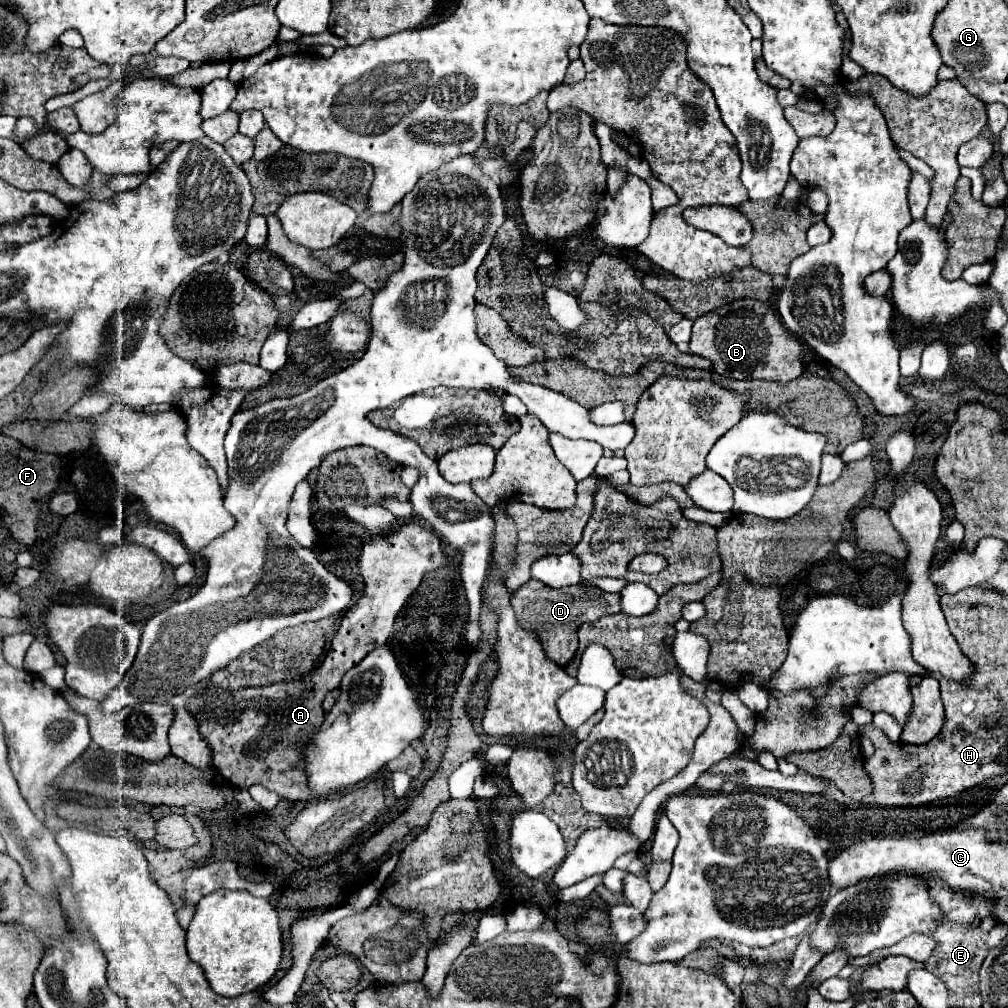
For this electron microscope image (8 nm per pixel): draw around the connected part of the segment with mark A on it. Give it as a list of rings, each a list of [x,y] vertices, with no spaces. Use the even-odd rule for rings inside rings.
[[[417,520],[399,526],[391,534],[367,538],[359,558],[359,572],[365,582],[363,598],[345,612],[331,650],[319,668],[309,672],[307,678],[269,686],[245,686],[237,690],[229,686],[197,688],[197,694],[187,702],[187,710],[195,718],[199,734],[209,744],[213,764],[221,776],[237,788],[263,784],[285,800],[311,800],[315,794],[309,792],[305,758],[293,750],[293,744],[303,744],[321,728],[325,720],[325,710],[321,708],[325,694],[335,690],[345,672],[359,664],[371,650],[385,646],[407,598],[419,588],[427,572],[439,570],[447,560],[439,536],[423,528]]]

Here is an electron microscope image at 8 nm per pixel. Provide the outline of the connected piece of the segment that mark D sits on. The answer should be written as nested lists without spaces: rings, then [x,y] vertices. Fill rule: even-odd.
[[[531,578],[511,594],[511,606],[515,610],[517,622],[523,628],[533,628],[539,632],[539,640],[549,660],[553,660],[559,666],[565,666],[569,664],[569,660],[577,650],[577,628],[585,622],[595,622],[603,616],[621,612],[621,594],[605,592],[589,584],[577,584],[577,586],[557,590]]]

